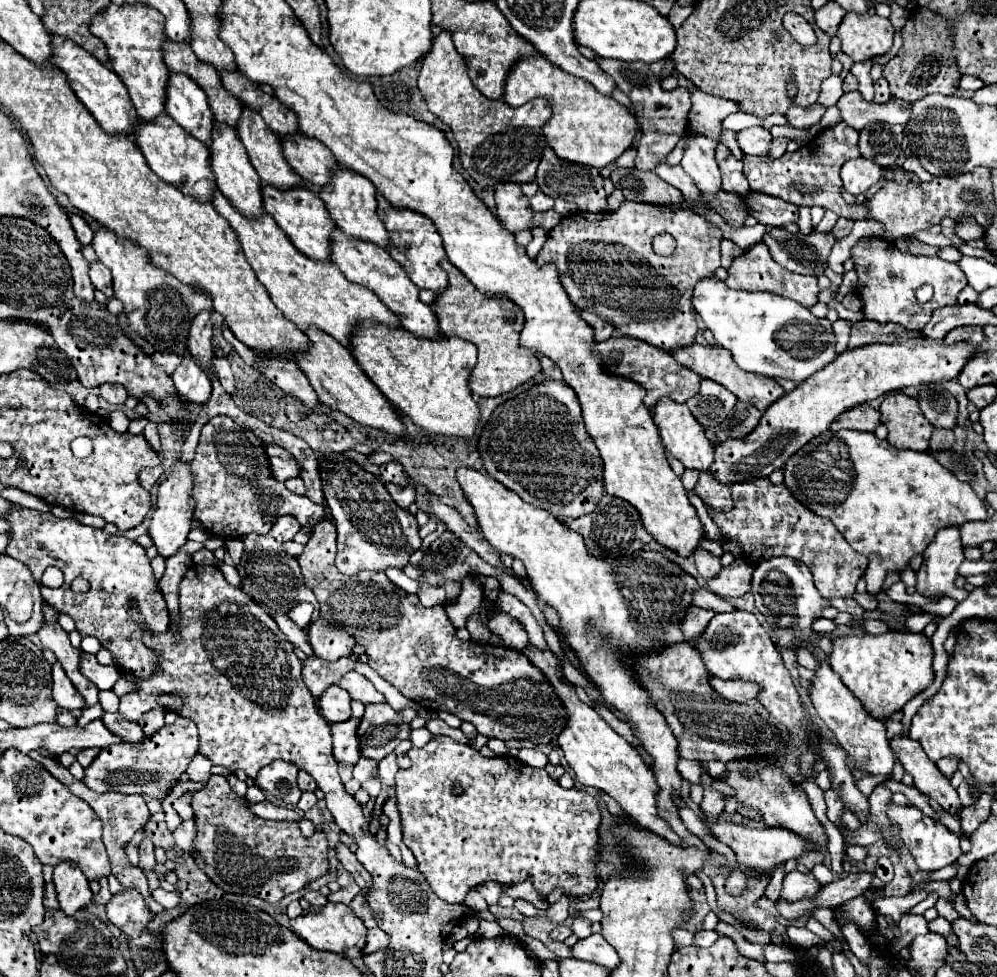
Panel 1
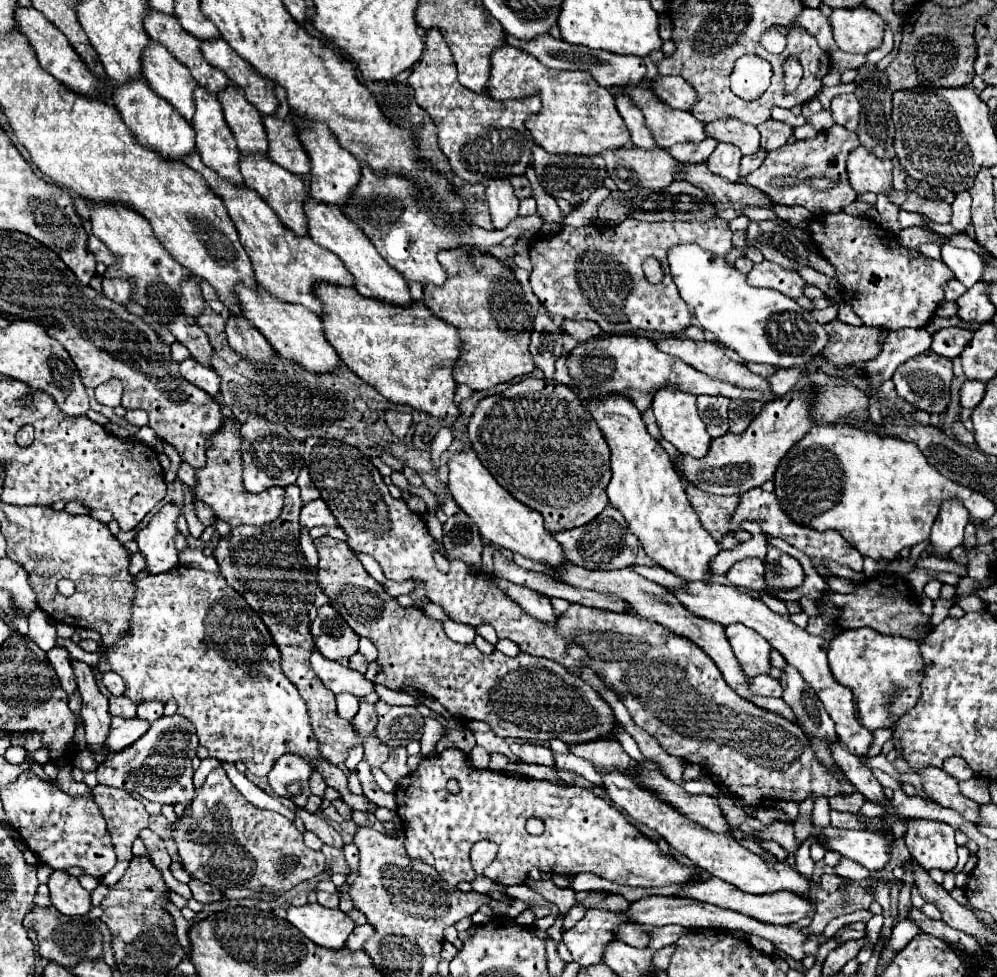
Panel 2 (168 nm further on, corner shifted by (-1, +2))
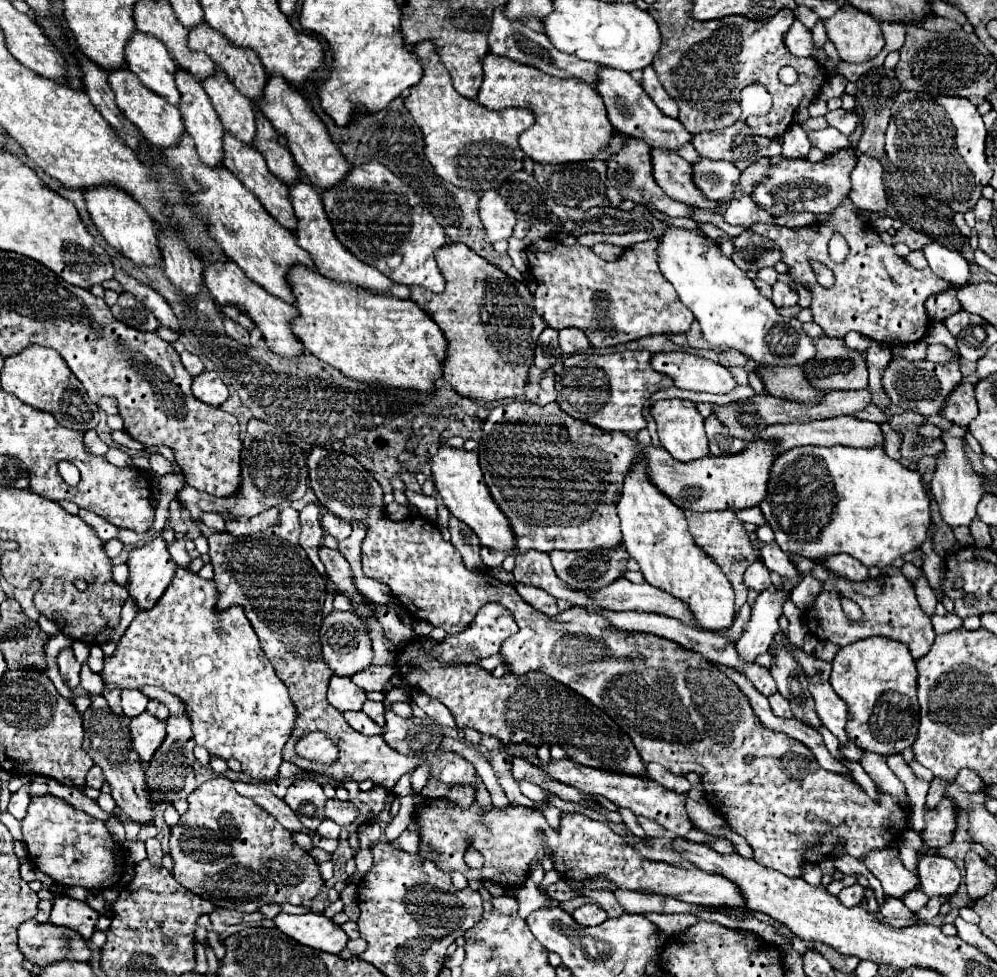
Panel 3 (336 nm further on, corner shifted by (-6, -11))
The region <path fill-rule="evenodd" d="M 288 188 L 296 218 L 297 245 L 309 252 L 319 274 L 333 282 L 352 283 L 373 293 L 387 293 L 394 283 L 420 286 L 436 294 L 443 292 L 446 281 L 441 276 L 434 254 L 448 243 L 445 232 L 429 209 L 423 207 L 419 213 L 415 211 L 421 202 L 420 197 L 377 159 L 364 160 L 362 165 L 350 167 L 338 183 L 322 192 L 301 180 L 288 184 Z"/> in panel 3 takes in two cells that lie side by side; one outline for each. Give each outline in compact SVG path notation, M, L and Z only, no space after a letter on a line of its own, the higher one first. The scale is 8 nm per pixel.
M377 159L350 167L338 183L320 195L338 243L354 258L375 267L394 283L420 286L436 294L443 292L446 281L434 254L448 243L445 232L429 209L423 207L419 213L415 211L420 197Z
M301 180L288 184L288 188L289 200L293 206L294 218L296 218L295 237L297 245L302 250L309 252L315 270L325 278L333 280L333 282L352 283L373 293L389 292L390 287L394 284L391 279L386 278L386 275L380 273L375 267L370 267L354 258L349 250L338 243L329 219L326 219L318 189L313 184L303 183Z

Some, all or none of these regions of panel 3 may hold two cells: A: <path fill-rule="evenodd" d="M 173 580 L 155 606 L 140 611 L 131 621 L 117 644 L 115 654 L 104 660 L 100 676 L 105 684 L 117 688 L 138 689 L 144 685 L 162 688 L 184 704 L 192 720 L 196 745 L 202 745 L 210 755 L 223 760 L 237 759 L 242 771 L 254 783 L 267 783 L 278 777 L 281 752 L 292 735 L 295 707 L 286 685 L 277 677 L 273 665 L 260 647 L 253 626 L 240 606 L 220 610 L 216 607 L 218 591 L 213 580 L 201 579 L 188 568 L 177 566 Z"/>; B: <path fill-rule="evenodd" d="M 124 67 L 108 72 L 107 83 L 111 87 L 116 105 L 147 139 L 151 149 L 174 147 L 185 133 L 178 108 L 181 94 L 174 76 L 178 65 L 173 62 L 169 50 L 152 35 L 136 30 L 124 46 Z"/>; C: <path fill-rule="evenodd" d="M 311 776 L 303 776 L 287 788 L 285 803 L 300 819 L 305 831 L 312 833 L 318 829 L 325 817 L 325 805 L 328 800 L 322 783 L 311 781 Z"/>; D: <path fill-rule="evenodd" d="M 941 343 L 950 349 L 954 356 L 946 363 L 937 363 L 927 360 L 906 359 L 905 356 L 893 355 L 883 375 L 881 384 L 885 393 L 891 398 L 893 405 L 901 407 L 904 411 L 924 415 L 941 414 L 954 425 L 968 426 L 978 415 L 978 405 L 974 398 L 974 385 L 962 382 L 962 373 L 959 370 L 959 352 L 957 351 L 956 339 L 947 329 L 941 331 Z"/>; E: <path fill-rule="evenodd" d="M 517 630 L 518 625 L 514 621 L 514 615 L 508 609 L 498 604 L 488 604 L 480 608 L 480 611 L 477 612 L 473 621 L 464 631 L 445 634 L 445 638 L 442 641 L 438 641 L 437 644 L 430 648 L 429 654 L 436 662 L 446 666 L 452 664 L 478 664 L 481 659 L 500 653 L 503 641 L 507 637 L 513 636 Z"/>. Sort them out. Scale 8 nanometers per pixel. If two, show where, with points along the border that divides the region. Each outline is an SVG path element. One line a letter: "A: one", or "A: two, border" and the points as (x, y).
A: one
B: two, border (124, 66), (147, 87), (177, 106)
C: one
D: two, border (961, 382), (948, 393), (940, 408), (940, 413)
E: one

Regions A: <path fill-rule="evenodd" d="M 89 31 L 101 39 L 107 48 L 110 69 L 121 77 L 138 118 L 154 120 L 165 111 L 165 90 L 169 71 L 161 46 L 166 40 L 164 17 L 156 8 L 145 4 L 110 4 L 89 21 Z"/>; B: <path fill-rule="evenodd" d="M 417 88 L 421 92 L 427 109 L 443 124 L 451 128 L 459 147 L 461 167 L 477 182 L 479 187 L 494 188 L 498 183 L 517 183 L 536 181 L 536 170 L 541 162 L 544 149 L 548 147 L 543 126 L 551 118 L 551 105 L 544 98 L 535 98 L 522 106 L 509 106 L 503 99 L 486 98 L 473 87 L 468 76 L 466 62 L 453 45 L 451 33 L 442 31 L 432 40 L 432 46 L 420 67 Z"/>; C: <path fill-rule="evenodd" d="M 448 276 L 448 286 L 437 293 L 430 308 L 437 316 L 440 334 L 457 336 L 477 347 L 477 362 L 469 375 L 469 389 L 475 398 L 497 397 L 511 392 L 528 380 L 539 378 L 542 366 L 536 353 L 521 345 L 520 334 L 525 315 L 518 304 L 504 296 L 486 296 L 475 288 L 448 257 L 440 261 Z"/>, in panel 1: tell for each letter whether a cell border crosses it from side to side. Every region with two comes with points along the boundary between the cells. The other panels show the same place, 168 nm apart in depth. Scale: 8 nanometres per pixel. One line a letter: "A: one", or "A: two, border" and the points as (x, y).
A: one
B: one
C: one

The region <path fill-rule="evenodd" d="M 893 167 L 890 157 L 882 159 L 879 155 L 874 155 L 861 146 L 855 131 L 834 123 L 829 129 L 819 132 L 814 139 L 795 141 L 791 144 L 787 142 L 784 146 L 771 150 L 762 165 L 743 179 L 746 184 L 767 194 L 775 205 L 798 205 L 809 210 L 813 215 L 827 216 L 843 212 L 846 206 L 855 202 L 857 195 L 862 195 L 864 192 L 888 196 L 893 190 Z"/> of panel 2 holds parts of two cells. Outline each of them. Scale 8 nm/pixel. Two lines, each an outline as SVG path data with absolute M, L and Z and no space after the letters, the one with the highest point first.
M833 124L814 139L795 141L771 150L762 165L748 173L746 184L767 194L775 205L798 205L813 215L827 216L843 212L855 202L857 194L850 187L847 176L847 159L852 150L860 146L855 131Z
M860 145L847 159L850 187L857 195L873 192L888 196L893 190L893 167L890 157L879 158Z

